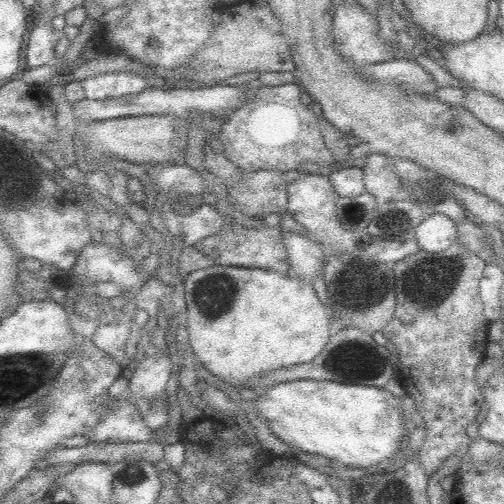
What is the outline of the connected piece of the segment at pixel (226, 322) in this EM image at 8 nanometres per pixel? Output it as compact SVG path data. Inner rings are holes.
M214 264L210 268L184 274L182 286L186 292L186 328L194 358L214 378L222 380L224 386L232 386L234 390L244 388L246 382L250 382L254 376L262 376L266 370L280 370L294 364L312 362L330 338L330 318L326 316L326 306L318 300L308 280L290 278L290 274L280 274L274 270L230 268Z

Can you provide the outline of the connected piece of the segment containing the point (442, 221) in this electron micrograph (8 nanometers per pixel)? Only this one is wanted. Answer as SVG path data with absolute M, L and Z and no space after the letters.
M428 212L428 216L424 216L424 222L418 224L414 232L418 248L430 254L440 254L450 246L454 246L458 240L458 230L454 220L434 212Z

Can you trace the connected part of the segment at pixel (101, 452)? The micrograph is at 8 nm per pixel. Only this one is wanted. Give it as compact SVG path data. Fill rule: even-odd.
M74 442L66 448L52 450L46 454L46 458L40 458L36 466L48 468L58 464L106 464L108 468L114 468L120 460L128 458L130 454L140 456L148 462L162 462L164 460L164 442L116 442L116 444L86 444Z

